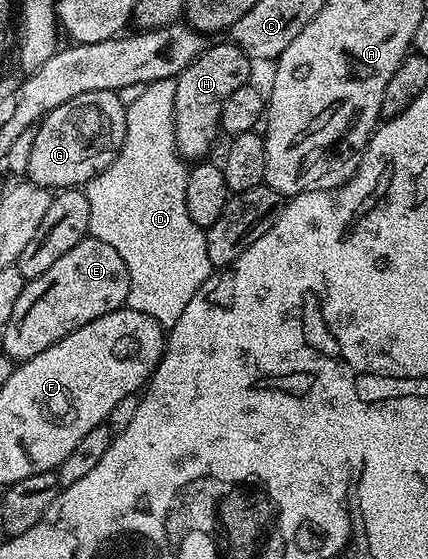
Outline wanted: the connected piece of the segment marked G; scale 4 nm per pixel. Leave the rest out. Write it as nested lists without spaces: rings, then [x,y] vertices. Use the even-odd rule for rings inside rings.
[[[116,91],[81,92],[81,96],[73,96],[73,100],[43,115],[36,129],[36,139],[33,140],[26,177],[34,186],[43,186],[52,192],[82,187],[105,168],[109,168],[109,164],[113,164],[125,140],[126,131],[127,106],[120,100]]]

